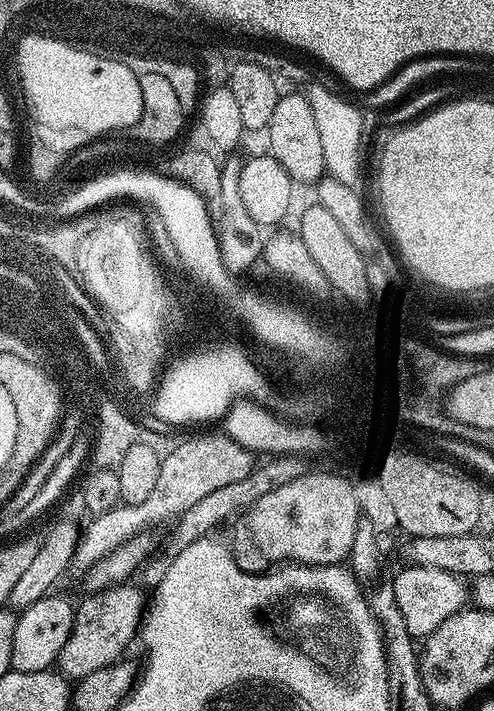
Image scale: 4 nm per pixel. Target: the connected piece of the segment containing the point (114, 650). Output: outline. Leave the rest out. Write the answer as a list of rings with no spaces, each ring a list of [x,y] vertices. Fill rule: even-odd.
[[[132,582],[113,584],[111,588],[96,590],[88,595],[92,596],[75,605],[76,617],[70,638],[66,638],[66,646],[62,646],[58,661],[59,671],[72,682],[86,678],[86,674],[94,674],[94,670],[102,670],[102,666],[110,666],[121,659],[132,640],[134,644],[137,639],[146,611],[145,589]]]

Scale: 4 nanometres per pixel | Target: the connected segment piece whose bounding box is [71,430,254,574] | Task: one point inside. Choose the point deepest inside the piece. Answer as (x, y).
(197, 466)

